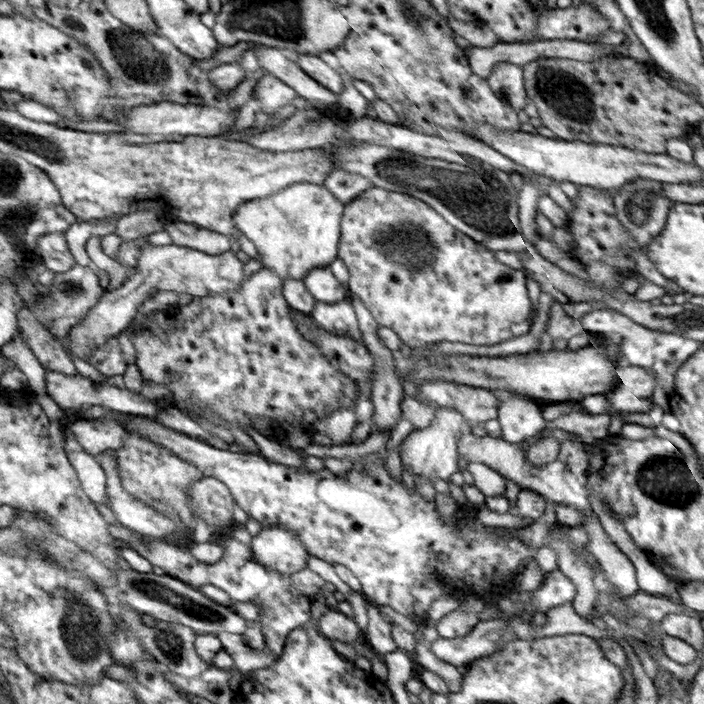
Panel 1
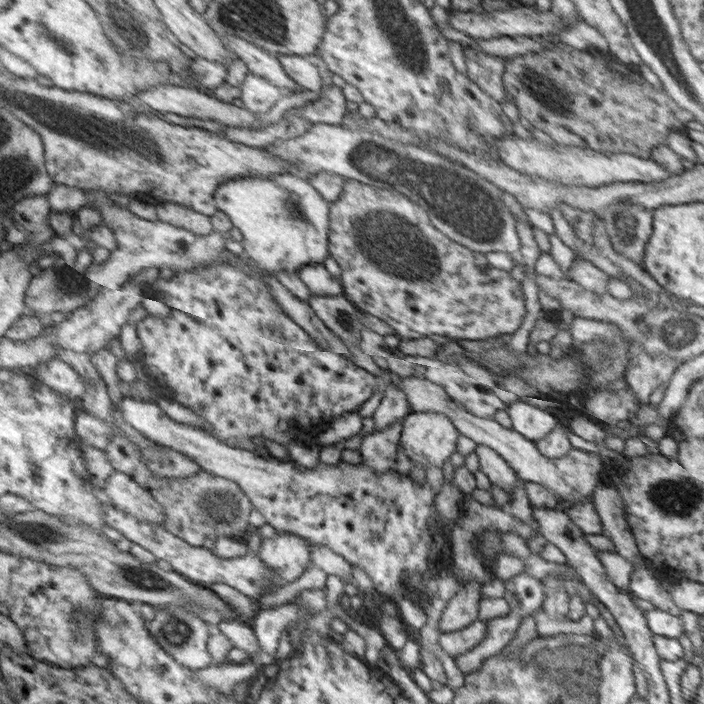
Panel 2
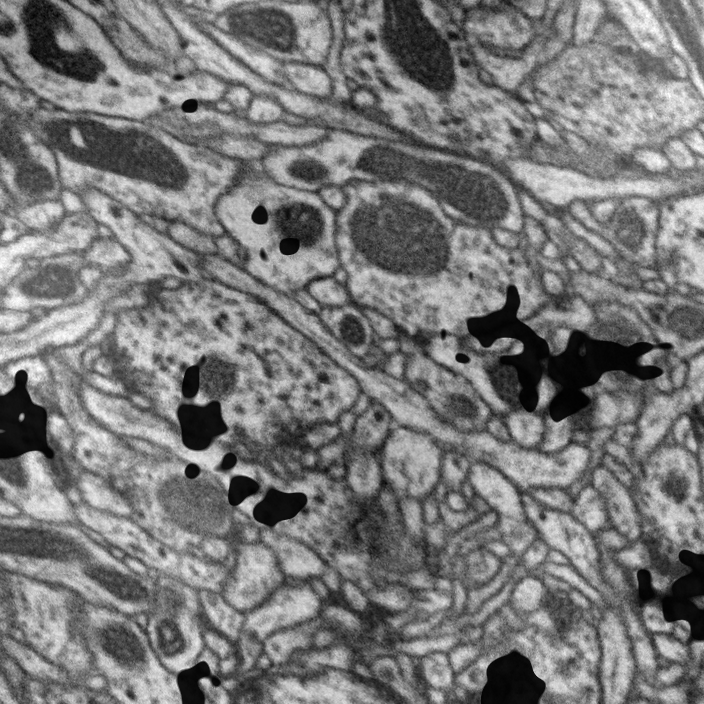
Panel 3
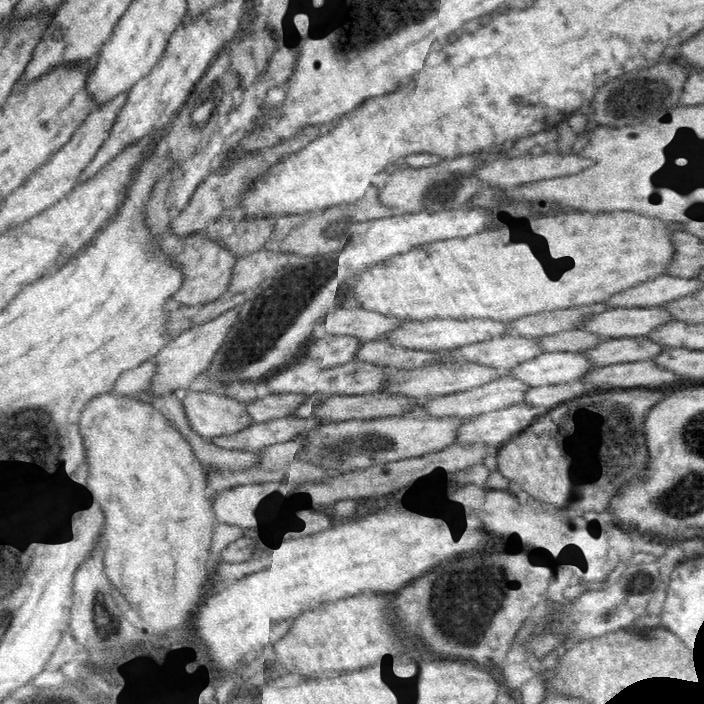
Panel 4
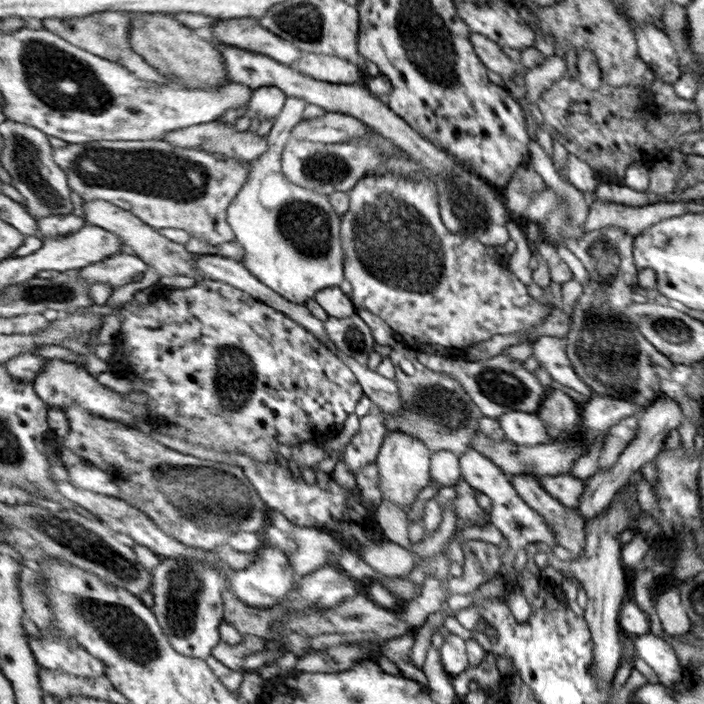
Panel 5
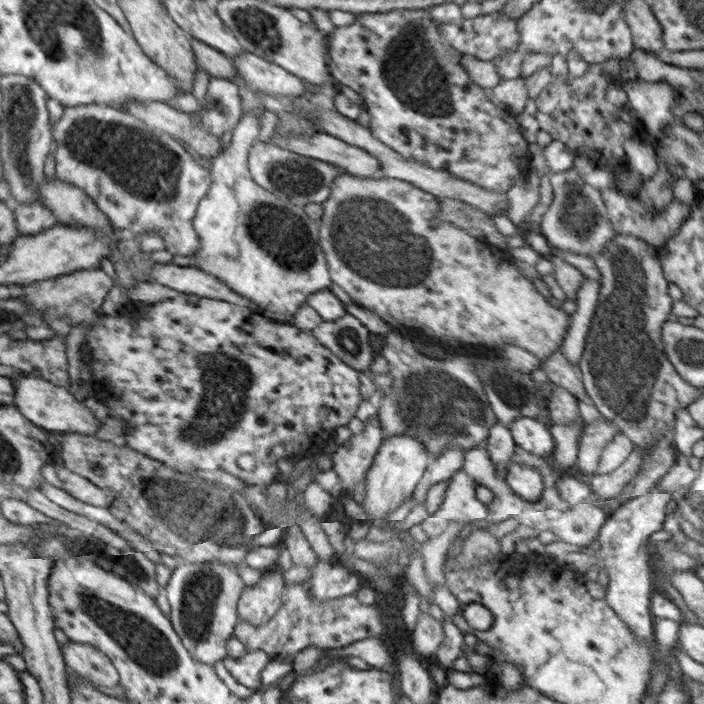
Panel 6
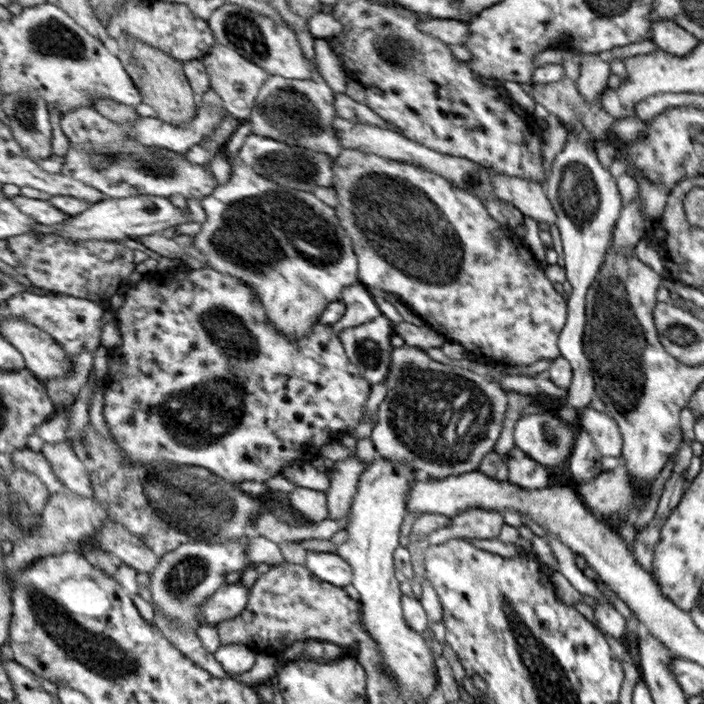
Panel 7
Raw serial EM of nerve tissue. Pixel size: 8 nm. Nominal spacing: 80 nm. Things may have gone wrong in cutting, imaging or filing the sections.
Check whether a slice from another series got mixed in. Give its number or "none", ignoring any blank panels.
4

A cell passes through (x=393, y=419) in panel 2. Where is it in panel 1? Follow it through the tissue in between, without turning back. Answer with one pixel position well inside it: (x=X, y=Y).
(x=389, y=386)

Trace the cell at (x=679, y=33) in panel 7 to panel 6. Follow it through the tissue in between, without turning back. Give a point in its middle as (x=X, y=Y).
(x=647, y=34)

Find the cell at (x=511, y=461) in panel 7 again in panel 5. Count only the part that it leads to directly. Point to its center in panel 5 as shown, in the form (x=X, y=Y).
(x=569, y=528)

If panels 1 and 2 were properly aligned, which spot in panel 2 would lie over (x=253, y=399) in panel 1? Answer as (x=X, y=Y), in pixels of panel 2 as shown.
(x=268, y=394)

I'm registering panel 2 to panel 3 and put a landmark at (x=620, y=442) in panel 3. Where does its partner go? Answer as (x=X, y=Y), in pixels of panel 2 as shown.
(x=623, y=457)

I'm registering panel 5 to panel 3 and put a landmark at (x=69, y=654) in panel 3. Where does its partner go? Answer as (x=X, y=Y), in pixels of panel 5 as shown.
(x=69, y=634)

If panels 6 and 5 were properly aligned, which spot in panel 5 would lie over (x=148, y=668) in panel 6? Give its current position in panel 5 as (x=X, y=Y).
(x=132, y=662)

